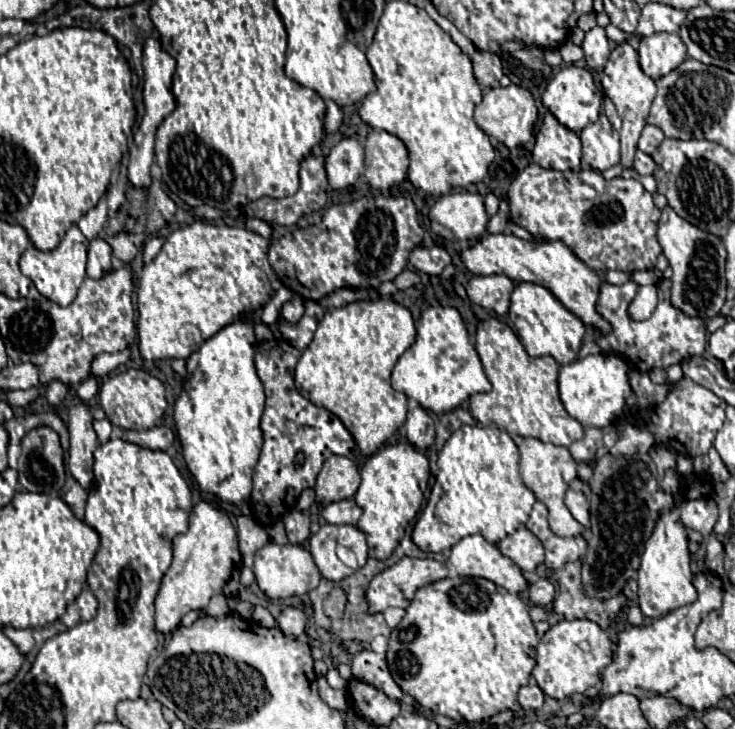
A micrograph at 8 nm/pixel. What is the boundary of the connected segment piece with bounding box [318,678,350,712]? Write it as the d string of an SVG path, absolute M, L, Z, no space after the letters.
M318 678L318 690L320 690L320 698L330 708L336 708L340 712L346 712L348 710L350 698L348 698L348 692L346 690L334 690L334 688L330 688L330 684L326 682L326 678Z

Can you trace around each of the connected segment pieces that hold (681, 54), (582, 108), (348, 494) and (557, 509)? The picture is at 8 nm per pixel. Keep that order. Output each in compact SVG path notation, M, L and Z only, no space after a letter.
M652 34L640 40L640 68L652 80L676 70L686 58L686 46L678 34Z
M568 66L562 68L546 86L542 94L542 104L556 116L562 126L568 126L574 132L580 132L588 124L596 122L602 108L602 90L596 86L596 80L588 68Z
M332 456L324 462L318 482L316 482L316 502L320 506L328 506L332 502L354 498L360 486L358 466L344 456Z
M520 438L518 440L518 450L520 450L520 476L522 482L536 494L540 502L546 504L548 508L548 522L550 530L556 536L576 536L582 534L584 528L572 518L570 510L564 506L564 492L568 488L568 482L576 478L576 462L572 462L572 456L568 448L564 446L554 446L540 442L536 438Z

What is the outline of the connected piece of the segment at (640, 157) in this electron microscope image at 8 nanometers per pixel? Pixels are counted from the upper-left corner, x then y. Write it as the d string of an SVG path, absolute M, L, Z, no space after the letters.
M638 150L636 156L634 156L634 162L632 162L632 170L634 170L634 174L638 174L638 176L646 176L646 174L652 174L654 168L656 168L654 160L652 160L648 154L644 154L644 152Z

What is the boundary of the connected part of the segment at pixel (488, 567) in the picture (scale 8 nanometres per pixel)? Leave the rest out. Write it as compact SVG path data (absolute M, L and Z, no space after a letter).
M480 534L462 538L450 550L450 562L456 566L460 576L480 576L492 580L510 594L528 590L522 570L508 556L504 556L498 546L486 542Z

